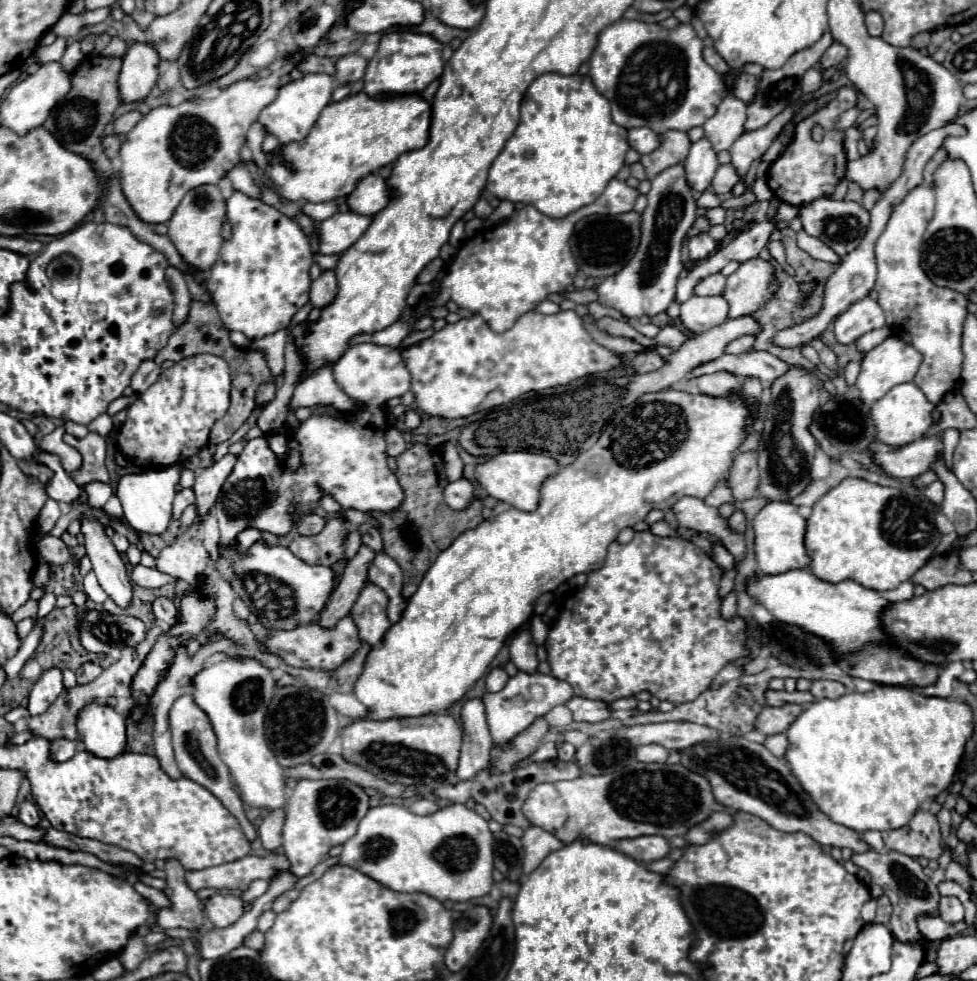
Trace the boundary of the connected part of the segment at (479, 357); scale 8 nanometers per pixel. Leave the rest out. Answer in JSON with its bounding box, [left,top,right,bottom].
[405,312,621,418]

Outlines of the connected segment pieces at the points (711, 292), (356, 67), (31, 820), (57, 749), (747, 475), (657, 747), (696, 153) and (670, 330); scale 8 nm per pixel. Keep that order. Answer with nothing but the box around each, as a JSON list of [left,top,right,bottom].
[[693,272,727,296],[337,54,367,84],[19,800,39,826],[49,740,77,762],[729,452,759,500],[637,744,669,762],[683,138,719,192],[655,326,687,348]]

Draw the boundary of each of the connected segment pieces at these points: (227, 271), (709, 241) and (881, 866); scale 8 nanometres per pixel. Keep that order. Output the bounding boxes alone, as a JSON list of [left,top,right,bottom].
[[207,192,313,340],[689,232,717,262],[851,852,941,950]]

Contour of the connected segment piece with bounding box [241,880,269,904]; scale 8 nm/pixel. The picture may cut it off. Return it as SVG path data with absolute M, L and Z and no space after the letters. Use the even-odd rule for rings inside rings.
M255 880L255 882L251 882L249 888L241 894L241 900L247 902L247 904L251 904L251 902L253 902L255 898L259 898L267 888L269 888L269 882L267 882L267 880Z

